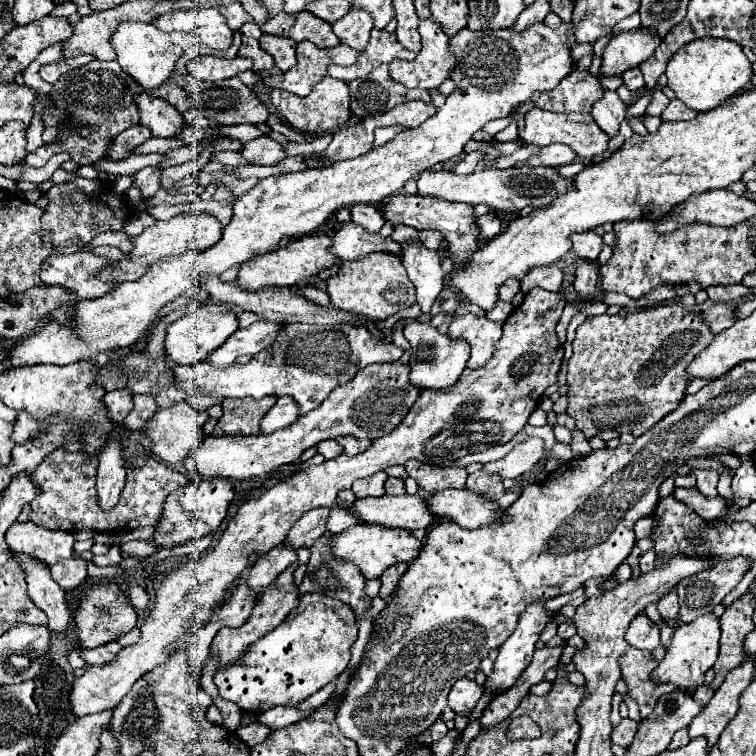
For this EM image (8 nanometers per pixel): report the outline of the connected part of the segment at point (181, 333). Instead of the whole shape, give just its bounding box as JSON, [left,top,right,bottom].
[165,303,239,365]

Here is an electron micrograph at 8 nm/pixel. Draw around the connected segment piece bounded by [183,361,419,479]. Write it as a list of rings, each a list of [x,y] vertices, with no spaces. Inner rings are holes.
[[[401,361],[367,365],[347,385],[333,389],[327,401],[319,405],[319,409],[307,413],[307,417],[299,417],[293,425],[285,429],[279,429],[271,435],[251,435],[251,437],[205,435],[203,443],[191,455],[187,455],[183,467],[201,477],[227,477],[227,479],[261,477],[267,475],[269,471],[279,469],[285,463],[295,463],[305,449],[317,445],[319,441],[335,439],[339,435],[353,435],[357,439],[377,439],[387,435],[407,415],[407,409],[411,409],[417,397],[419,389],[409,383],[409,367],[403,365]]]

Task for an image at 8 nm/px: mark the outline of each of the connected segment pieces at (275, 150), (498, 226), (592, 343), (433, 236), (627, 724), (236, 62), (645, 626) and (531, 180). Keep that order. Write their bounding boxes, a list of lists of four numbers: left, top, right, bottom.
[[241,137,287,165],[475,211,503,239],[567,301,715,439],[419,231,443,249],[611,719,637,747],[187,55,253,81],[625,613,659,649],[415,167,571,211]]

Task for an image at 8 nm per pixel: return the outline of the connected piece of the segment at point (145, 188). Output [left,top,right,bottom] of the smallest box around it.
[133,165,161,199]

